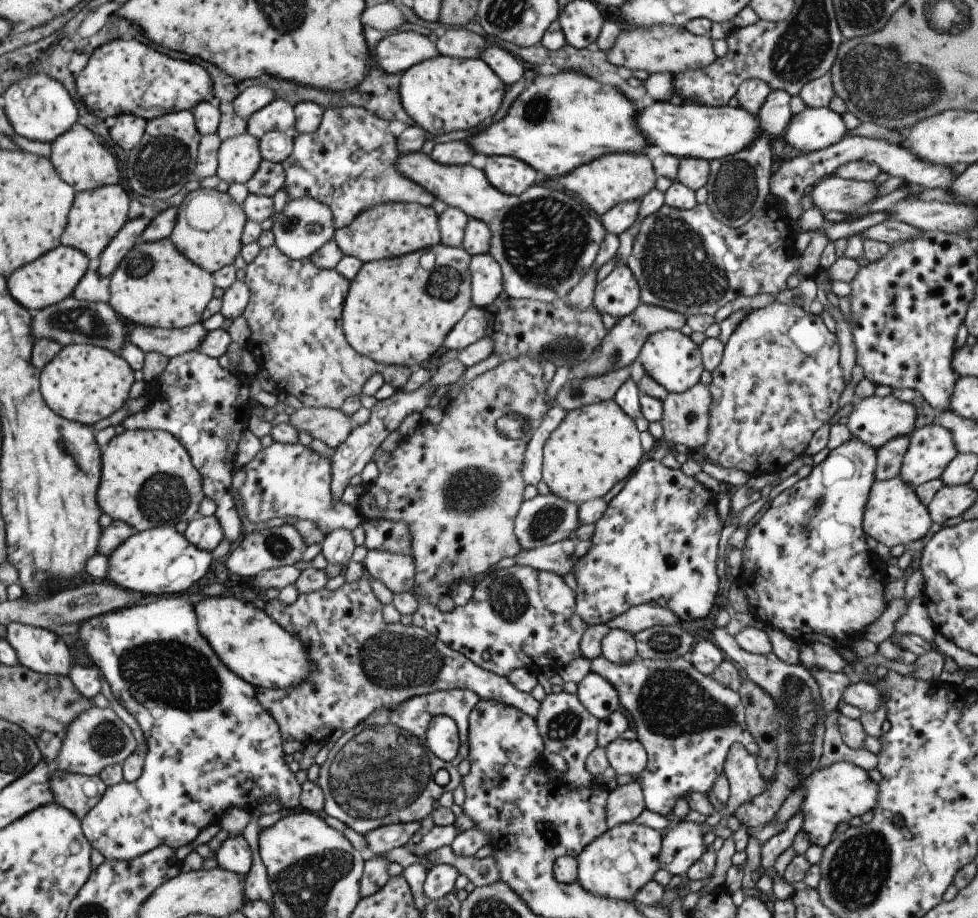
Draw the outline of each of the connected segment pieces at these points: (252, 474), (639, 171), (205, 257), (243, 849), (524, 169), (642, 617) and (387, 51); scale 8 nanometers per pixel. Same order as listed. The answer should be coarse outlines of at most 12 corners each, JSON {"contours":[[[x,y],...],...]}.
{"contours":[[[261,448],[235,496],[244,522],[295,516],[324,534],[363,519],[331,496],[329,456]],[[604,154],[555,177],[597,216],[639,201],[656,177],[646,155]],[[198,188],[168,238],[213,274],[233,264],[247,219],[226,192]],[[229,835],[214,852],[216,866],[246,876],[249,845]],[[485,157],[485,178],[503,194],[520,195],[536,170],[513,157]],[[655,603],[633,605],[606,622],[631,636],[652,626],[680,624]],[[412,31],[374,47],[377,64],[400,75],[439,55],[434,39]]]}

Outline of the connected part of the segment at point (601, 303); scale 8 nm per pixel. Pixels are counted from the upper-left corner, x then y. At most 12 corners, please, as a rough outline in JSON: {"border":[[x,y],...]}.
{"border":[[626,265],[595,283],[592,304],[623,318],[639,303]]}

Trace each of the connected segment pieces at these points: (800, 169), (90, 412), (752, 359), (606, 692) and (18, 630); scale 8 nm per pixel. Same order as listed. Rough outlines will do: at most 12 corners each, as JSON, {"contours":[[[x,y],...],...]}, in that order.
{"contours":[[[843,137],[781,163],[769,195],[793,222],[807,186],[865,161],[923,188],[947,189],[949,168],[887,140]],[[61,347],[38,378],[56,415],[90,426],[133,384],[123,358]],[[749,311],[711,372],[699,455],[751,476],[838,411],[819,315]],[[591,671],[576,684],[583,708],[599,721],[619,708],[616,690]],[[18,622],[5,640],[21,666],[67,677],[72,654],[51,630]]]}

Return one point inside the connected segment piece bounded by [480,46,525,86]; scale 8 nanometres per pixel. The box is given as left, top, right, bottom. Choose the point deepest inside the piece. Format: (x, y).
(508, 68)

